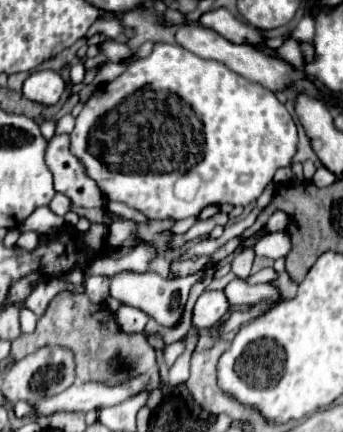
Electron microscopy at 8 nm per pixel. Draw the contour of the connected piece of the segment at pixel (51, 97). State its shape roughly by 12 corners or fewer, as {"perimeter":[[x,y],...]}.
{"perimeter":[[53,70],[33,72],[23,96],[43,106],[59,102],[63,78]]}

